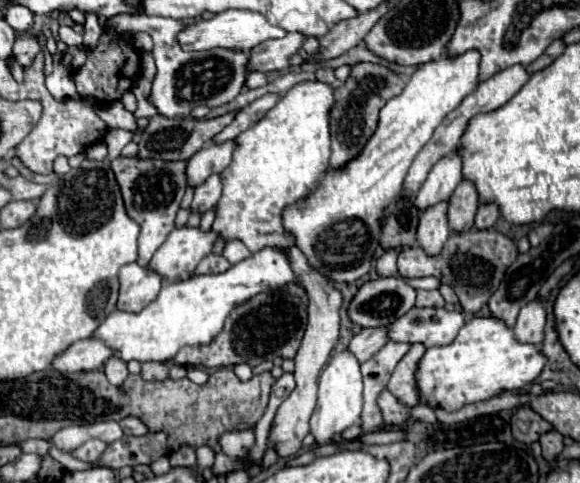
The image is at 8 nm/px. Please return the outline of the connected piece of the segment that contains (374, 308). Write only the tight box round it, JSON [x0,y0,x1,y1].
[348,276,416,326]

